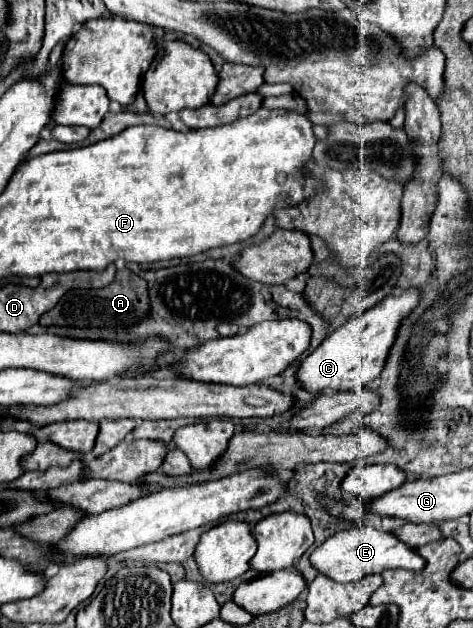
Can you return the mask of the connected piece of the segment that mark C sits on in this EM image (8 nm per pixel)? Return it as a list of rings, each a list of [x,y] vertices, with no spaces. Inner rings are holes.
[[[409,287],[401,295],[387,295],[387,299],[379,301],[369,311],[347,319],[341,327],[337,327],[325,341],[301,363],[297,371],[299,383],[309,391],[323,391],[323,389],[361,389],[373,383],[389,357],[389,351],[397,339],[401,323],[417,309],[421,303],[421,289]]]

